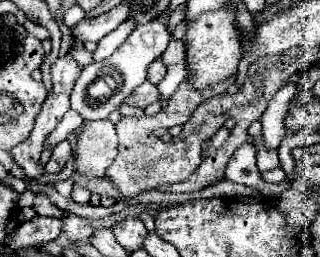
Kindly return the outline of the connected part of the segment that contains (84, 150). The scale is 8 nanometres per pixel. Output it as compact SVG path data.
M109 120L85 122L85 126L77 132L77 138L79 146L75 172L87 176L103 176L119 154L115 126Z

